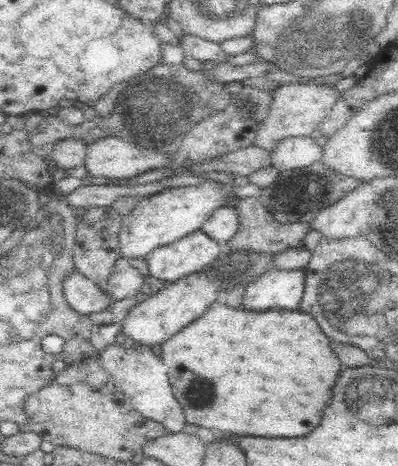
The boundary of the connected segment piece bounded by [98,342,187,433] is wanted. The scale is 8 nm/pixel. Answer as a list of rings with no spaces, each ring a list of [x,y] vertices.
[[[112,342],[99,351],[98,362],[104,372],[112,378],[116,388],[130,399],[132,406],[142,416],[160,422],[170,433],[182,432],[187,422],[184,409],[175,397],[170,377],[166,372],[168,367],[154,348],[137,343],[125,348],[122,344]]]

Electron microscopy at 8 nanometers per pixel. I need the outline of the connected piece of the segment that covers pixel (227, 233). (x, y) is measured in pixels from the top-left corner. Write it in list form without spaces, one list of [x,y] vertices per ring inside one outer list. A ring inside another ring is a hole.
[[[222,207],[215,210],[212,217],[203,222],[201,230],[212,241],[220,244],[230,242],[240,229],[239,211],[236,207]]]

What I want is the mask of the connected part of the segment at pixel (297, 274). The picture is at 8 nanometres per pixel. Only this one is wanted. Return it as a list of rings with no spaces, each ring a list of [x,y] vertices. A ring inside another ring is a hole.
[[[268,268],[258,278],[248,282],[240,308],[267,311],[270,309],[299,310],[304,292],[304,271]]]

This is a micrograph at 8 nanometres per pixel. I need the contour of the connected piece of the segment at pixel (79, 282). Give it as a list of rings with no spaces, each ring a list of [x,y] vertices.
[[[77,270],[69,274],[63,282],[63,293],[68,304],[82,315],[100,312],[116,301],[106,290],[102,290],[93,280],[86,278]]]

